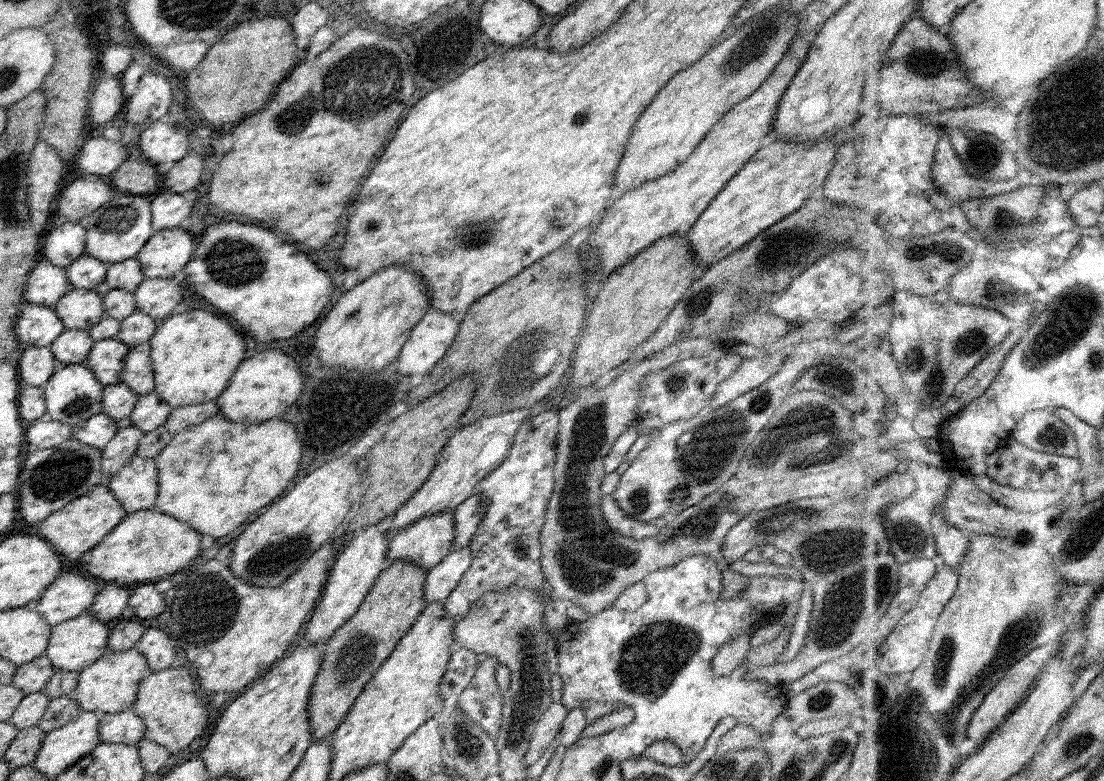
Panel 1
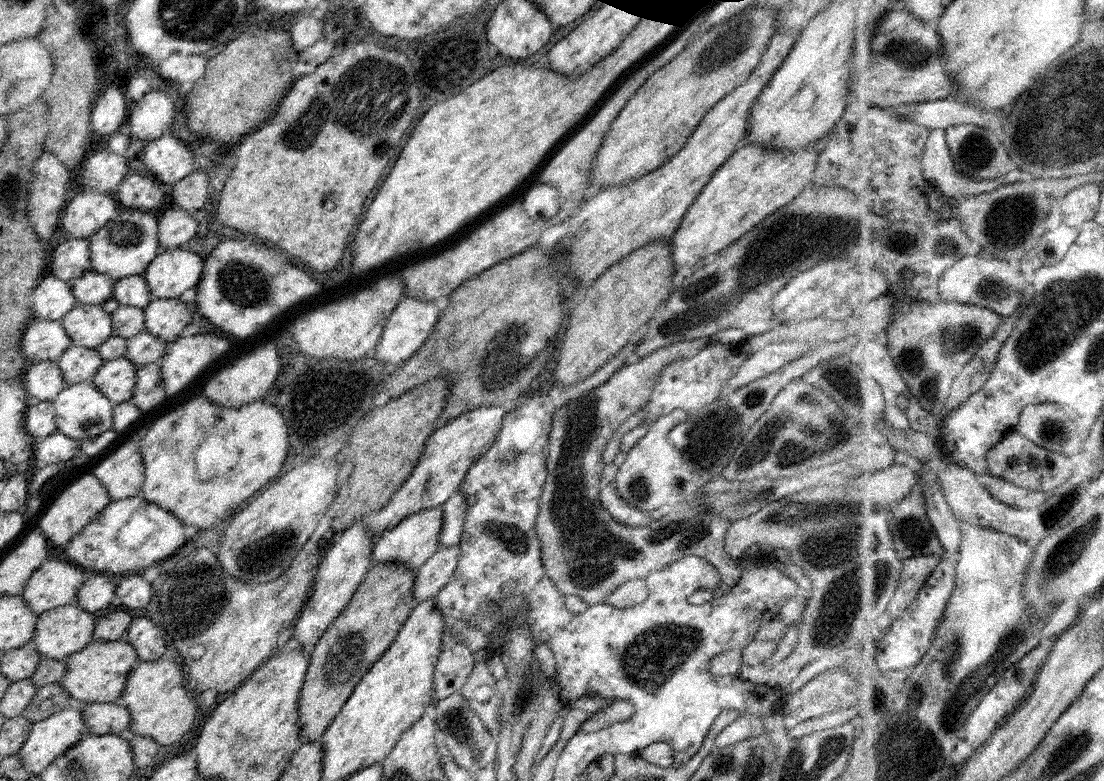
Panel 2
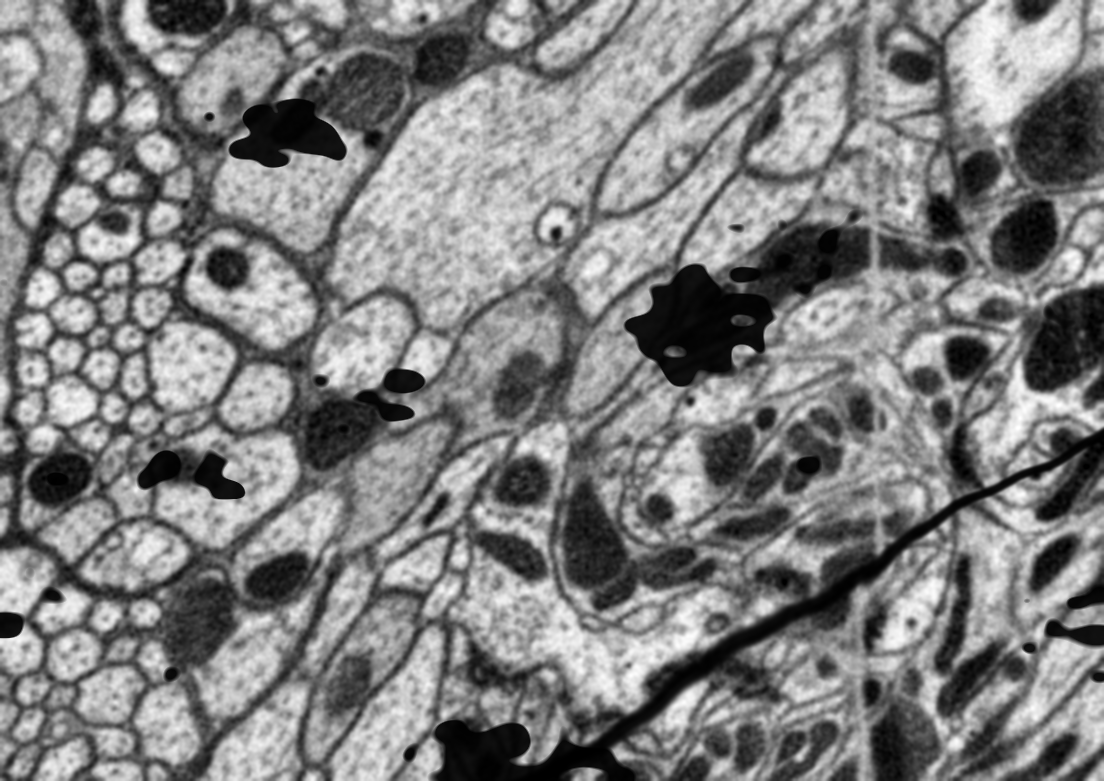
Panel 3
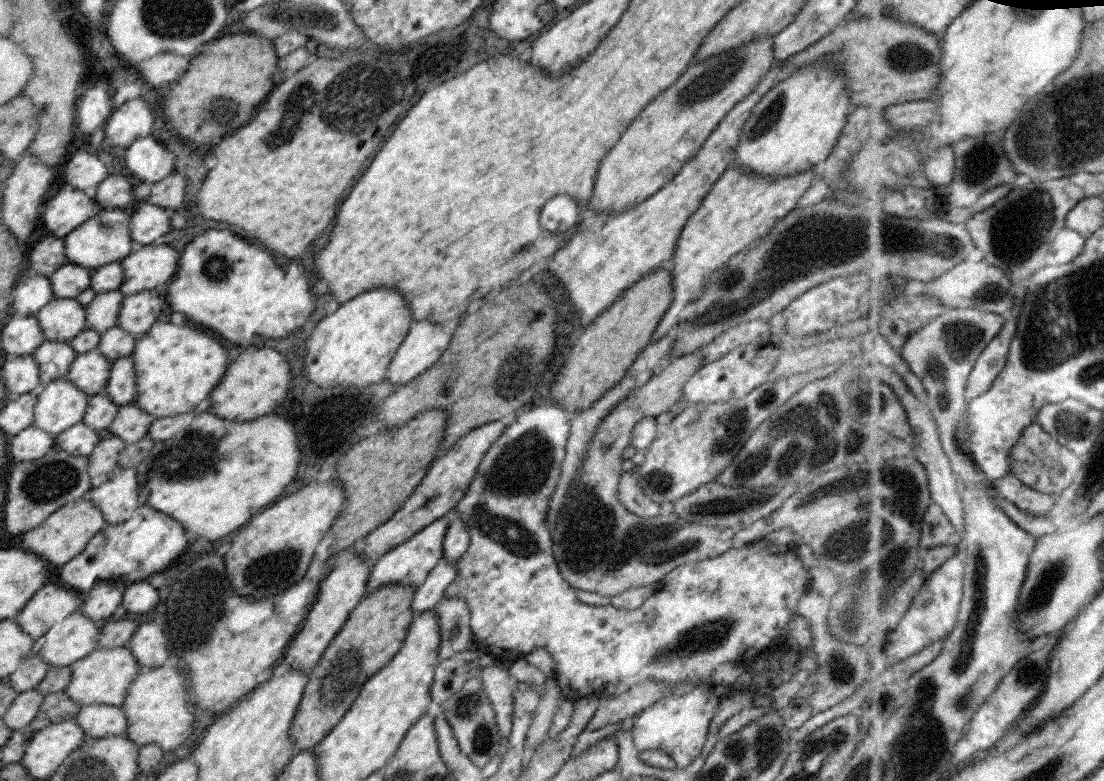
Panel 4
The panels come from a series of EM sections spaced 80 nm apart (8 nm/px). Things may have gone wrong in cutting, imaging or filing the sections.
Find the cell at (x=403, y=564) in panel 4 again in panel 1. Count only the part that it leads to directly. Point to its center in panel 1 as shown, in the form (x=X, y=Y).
(x=426, y=543)

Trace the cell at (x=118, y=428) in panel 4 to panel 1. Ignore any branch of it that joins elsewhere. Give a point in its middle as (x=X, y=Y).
(x=150, y=413)

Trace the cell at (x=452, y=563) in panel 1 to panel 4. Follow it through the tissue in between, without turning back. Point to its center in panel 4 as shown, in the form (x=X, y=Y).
(x=427, y=597)

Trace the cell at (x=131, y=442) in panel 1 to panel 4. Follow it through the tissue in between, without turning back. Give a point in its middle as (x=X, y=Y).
(x=105, y=458)

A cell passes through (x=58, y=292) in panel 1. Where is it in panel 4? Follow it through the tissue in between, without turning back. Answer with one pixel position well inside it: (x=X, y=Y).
(x=33, y=292)

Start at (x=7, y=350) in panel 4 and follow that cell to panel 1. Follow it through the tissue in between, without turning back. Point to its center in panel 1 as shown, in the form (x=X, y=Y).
(x=37, y=326)

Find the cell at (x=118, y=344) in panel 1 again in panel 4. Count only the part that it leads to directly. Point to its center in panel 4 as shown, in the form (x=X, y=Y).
(x=90, y=372)

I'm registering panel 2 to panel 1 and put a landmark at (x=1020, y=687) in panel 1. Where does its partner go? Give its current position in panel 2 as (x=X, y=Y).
(x=1018, y=685)

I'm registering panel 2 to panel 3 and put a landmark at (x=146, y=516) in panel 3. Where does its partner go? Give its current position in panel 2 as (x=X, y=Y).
(x=133, y=496)

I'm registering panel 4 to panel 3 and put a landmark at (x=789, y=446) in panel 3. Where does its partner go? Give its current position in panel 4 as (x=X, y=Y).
(x=786, y=427)

